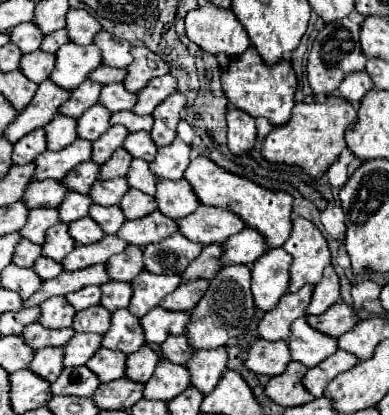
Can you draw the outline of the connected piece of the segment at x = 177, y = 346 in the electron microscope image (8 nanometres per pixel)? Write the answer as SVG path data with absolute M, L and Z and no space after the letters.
M177 335L177 337L169 337L161 345L161 351L163 351L163 357L173 363L187 363L197 349L189 347L187 335Z

